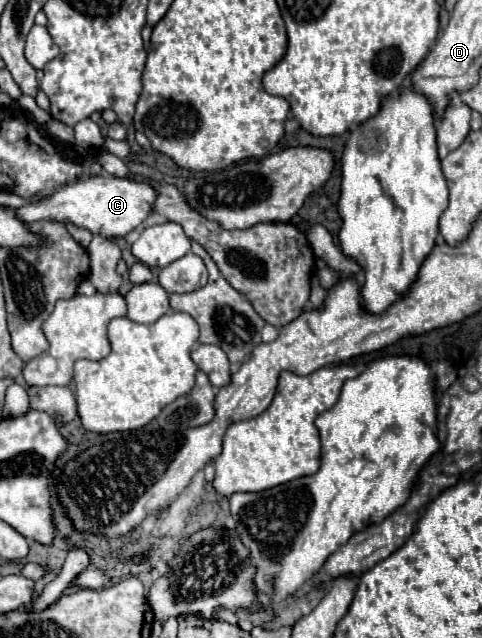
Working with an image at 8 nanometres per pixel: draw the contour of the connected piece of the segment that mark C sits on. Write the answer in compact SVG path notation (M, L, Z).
M98 175L64 185L62 189L54 191L48 197L42 197L40 201L18 207L16 217L24 223L44 219L44 221L58 221L64 225L70 223L104 237L124 237L146 221L152 203L154 203L154 189L150 189L150 185L110 175Z

